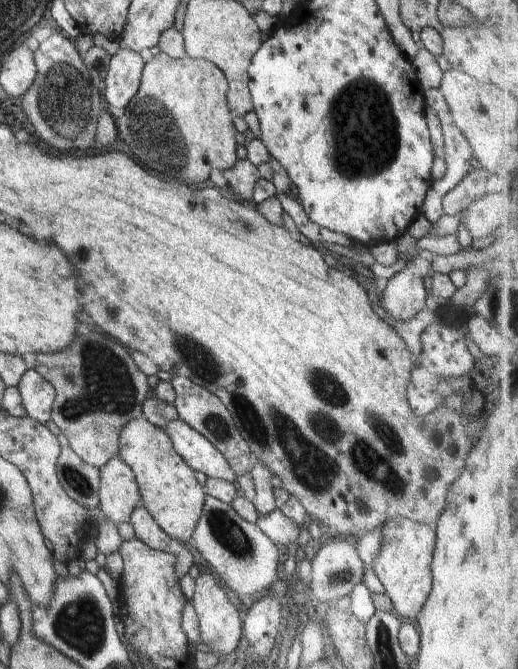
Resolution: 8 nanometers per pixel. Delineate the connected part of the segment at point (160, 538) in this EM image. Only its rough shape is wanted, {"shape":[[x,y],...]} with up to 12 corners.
{"shape":[[140,504],[131,514],[135,537],[174,556],[182,578],[194,558],[170,538]]}

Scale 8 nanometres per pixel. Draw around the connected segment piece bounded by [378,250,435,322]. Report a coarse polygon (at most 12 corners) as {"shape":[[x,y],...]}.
{"shape":[[420,250],[392,277],[378,304],[396,321],[426,308],[423,278],[434,253]]}

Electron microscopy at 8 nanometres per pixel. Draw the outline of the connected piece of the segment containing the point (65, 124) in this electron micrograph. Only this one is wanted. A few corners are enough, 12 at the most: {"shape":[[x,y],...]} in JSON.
{"shape":[[59,30],[33,52],[21,96],[36,140],[62,154],[96,142],[102,99]]}

